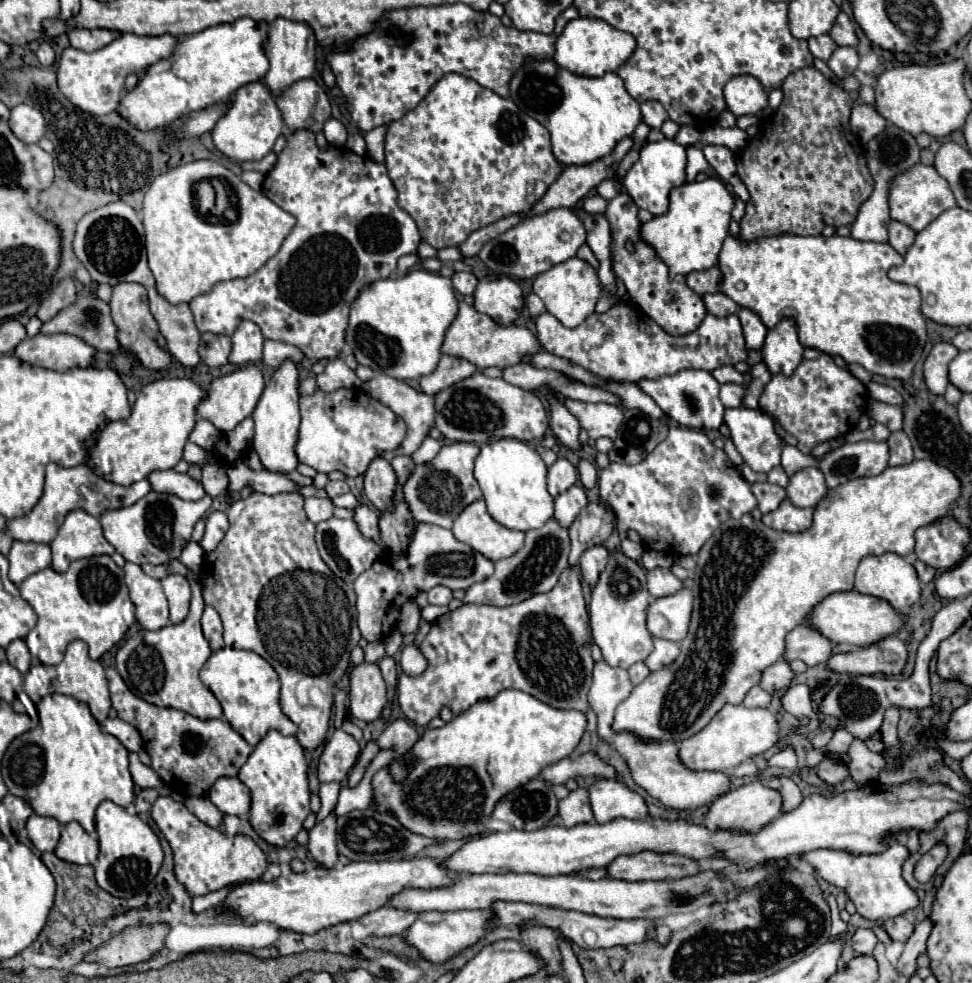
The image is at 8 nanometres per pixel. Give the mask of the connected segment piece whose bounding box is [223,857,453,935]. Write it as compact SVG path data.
M421 857L421 859L399 859L399 861L361 861L361 863L347 863L333 869L315 867L311 871L295 873L289 871L279 879L265 883L253 881L235 887L227 901L225 911L233 911L237 905L237 913L245 919L253 915L257 921L269 921L279 925L285 931L295 933L317 933L325 927L355 921L389 903L389 899L403 889L441 889L453 883L449 869L441 865L439 859Z

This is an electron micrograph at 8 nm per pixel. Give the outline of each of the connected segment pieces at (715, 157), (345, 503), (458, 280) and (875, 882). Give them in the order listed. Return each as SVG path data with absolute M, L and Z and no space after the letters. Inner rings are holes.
M707 145L707 147L703 147L703 153L705 153L707 161L711 163L711 167L713 167L723 179L727 179L727 181L733 185L735 193L737 193L743 201L747 201L747 199L749 199L749 193L747 193L745 185L743 185L743 183L737 179L737 175L735 175L733 151L731 151L729 147L723 147L723 145Z
M351 492L333 498L332 502L337 507L352 509L358 504L357 498Z
M455 273L453 277L453 287L463 293L463 295L473 295L477 287L477 277L473 273Z
M897 835L885 837L887 849L881 853L873 855L851 855L847 851L835 851L835 849L815 849L809 853L803 853L803 861L807 861L819 877L823 877L827 883L845 889L851 901L855 903L857 911L871 919L887 919L887 917L897 917L905 913L907 909L917 907L919 899L913 889L903 881L901 877L901 865L907 859L907 847L899 843Z

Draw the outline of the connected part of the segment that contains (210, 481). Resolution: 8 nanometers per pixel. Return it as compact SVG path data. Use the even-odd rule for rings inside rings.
M205 465L203 467L203 477L201 483L205 487L205 491L211 497L217 497L219 493L223 493L227 489L227 475L225 469L221 465Z

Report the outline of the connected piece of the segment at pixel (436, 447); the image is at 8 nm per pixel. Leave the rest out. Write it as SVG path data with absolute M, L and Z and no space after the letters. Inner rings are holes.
M427 437L427 439L423 441L423 445L421 445L411 457L413 457L413 461L415 461L417 465L419 465L419 463L429 463L439 451L441 451L441 443L439 443L439 440Z

